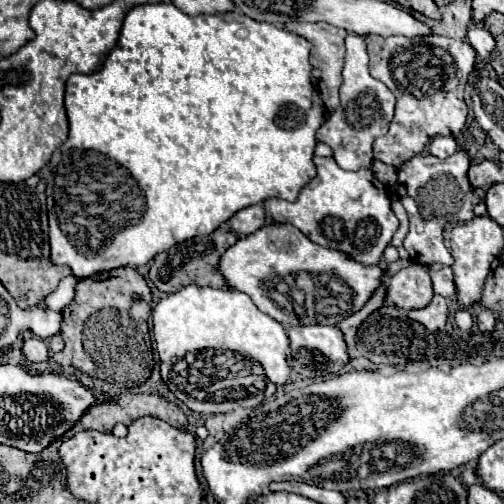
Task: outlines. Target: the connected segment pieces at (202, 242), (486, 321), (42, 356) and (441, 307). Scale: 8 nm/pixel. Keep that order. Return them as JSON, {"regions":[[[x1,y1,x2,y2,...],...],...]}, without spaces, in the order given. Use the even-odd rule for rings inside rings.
{"regions":[[[220,226,208,236,198,236,198,238,186,240,182,244,176,244,176,246,168,248,166,252,158,254,152,260,150,280,162,292,176,292,176,290,188,286,188,284,212,286,212,288,228,288,226,280,218,272,218,258,220,258,220,252,224,252,224,248,228,248,228,244,234,244,236,240,238,240,236,234,228,232,226,226]],[[486,308,478,310,476,326,478,326,480,332,492,332,492,330,494,330,494,324,496,324,496,320,494,320,494,314,492,314,492,312,488,312]],[[28,336,28,338,24,338,22,352,24,352,24,356,26,356,30,362,34,362,34,364,40,364,40,362,46,362,46,360,48,360,48,346,46,346,44,340,38,338,38,336]],[[434,294,432,302,426,308,418,308,418,310,408,310,406,312,410,320,420,322,426,330,430,332,438,332,446,326,446,318,448,318,448,300,440,294]]]}

